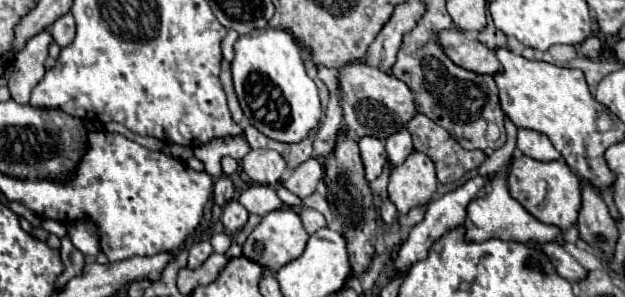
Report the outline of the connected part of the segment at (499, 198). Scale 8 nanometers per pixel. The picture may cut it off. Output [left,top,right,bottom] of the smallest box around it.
[466,171,560,243]

